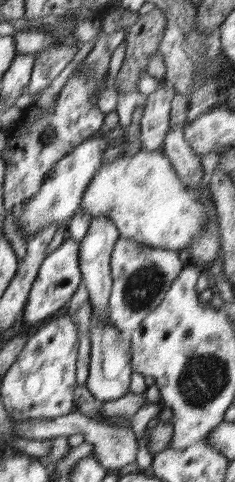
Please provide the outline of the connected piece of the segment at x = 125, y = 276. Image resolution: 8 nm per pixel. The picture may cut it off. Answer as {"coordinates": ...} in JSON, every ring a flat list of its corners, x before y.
{"coordinates":[[123,236,117,241,112,253,113,287,109,297,110,321,114,327,122,331,124,337,138,329,145,317,158,307,186,262,181,253,163,247,142,245,132,238]]}

